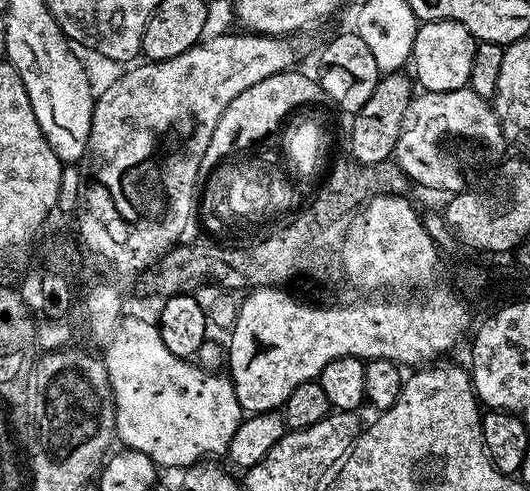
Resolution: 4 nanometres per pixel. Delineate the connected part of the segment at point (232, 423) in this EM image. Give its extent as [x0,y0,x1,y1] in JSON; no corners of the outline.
[104,316,245,471]

